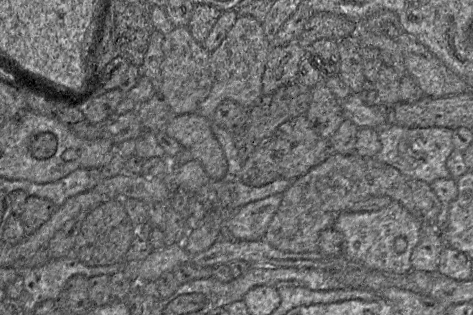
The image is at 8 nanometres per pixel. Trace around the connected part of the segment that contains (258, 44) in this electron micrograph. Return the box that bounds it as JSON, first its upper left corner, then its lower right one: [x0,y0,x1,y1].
[196,16,271,118]

